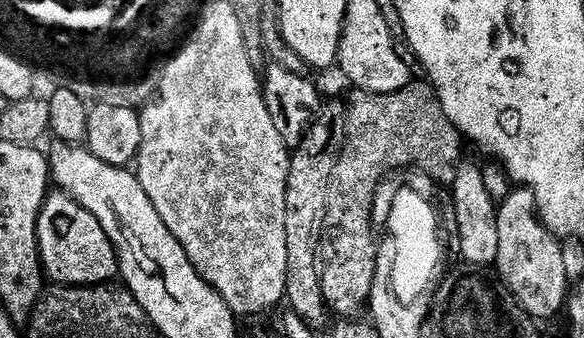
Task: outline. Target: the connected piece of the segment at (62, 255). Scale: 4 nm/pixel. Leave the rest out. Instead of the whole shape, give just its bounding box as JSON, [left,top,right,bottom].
[37,192,119,285]

